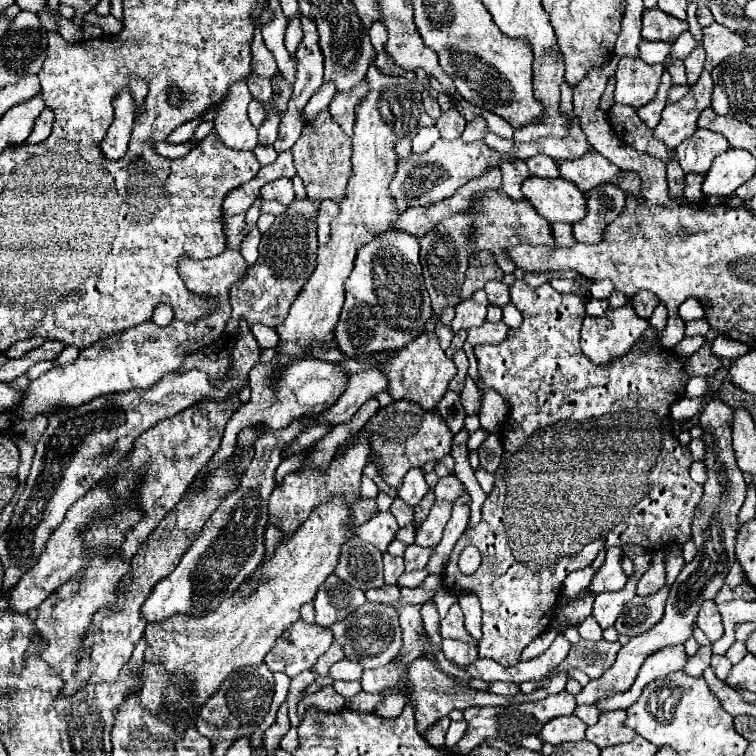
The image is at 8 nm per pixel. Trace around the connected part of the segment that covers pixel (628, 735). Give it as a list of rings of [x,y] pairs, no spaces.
[[[626,711],[600,713],[598,723],[586,729],[586,739],[598,745],[600,749],[618,745],[624,741],[632,741],[636,733],[624,725],[624,719],[626,719]]]

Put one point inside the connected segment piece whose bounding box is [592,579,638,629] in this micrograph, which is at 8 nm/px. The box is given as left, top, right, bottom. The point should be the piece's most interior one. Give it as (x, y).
(607, 605)

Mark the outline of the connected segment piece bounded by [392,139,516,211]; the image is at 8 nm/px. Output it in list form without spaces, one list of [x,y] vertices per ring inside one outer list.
[[[438,139],[432,149],[426,153],[412,153],[410,159],[398,161],[396,177],[392,181],[392,195],[396,199],[396,205],[400,211],[406,211],[410,207],[422,207],[430,203],[438,203],[450,195],[456,193],[458,187],[468,183],[470,179],[482,177],[490,167],[498,167],[502,161],[514,161],[516,157],[508,153],[500,153],[492,147],[488,147],[484,141],[472,141],[464,143],[462,139],[446,141]]]

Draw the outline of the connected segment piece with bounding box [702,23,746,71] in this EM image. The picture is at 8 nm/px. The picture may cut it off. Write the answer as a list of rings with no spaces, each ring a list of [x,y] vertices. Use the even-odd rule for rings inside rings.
[[[712,23],[708,27],[702,29],[704,31],[704,49],[706,49],[706,71],[712,71],[716,65],[716,59],[726,59],[732,53],[742,51],[746,45],[742,41],[742,37],[738,37],[736,33],[732,33],[730,29]]]

